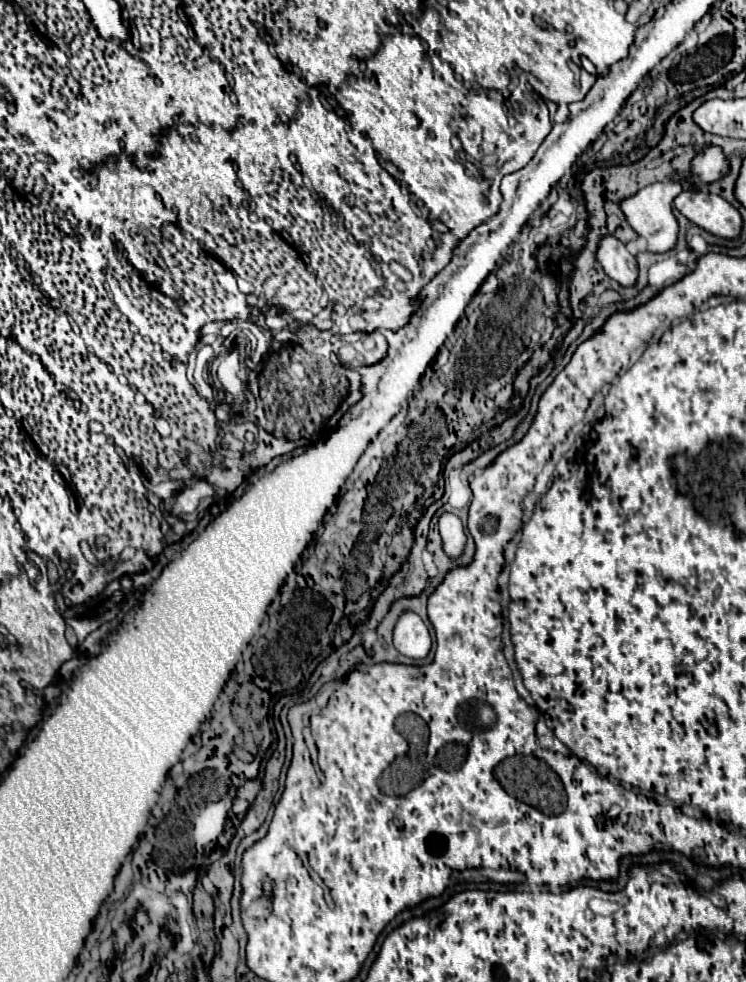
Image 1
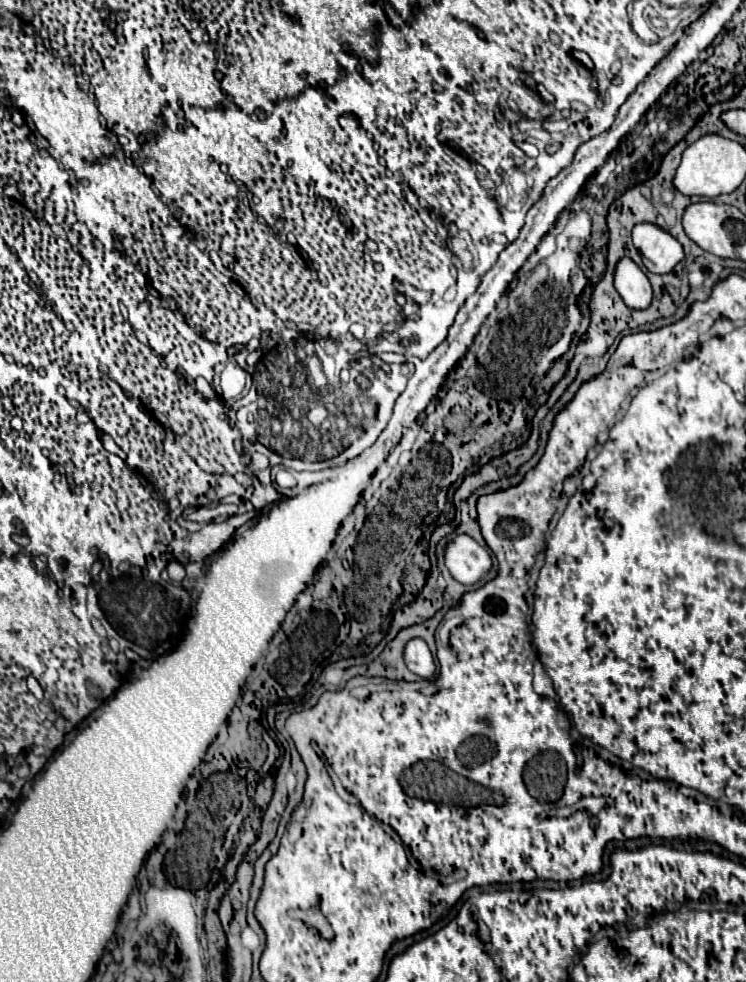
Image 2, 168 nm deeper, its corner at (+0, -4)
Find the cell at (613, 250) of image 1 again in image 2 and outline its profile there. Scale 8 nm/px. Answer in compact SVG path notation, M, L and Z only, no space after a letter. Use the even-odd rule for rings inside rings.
M623 258L615 270L615 288L627 308L645 310L653 302L653 290L649 278L639 270L631 258Z

